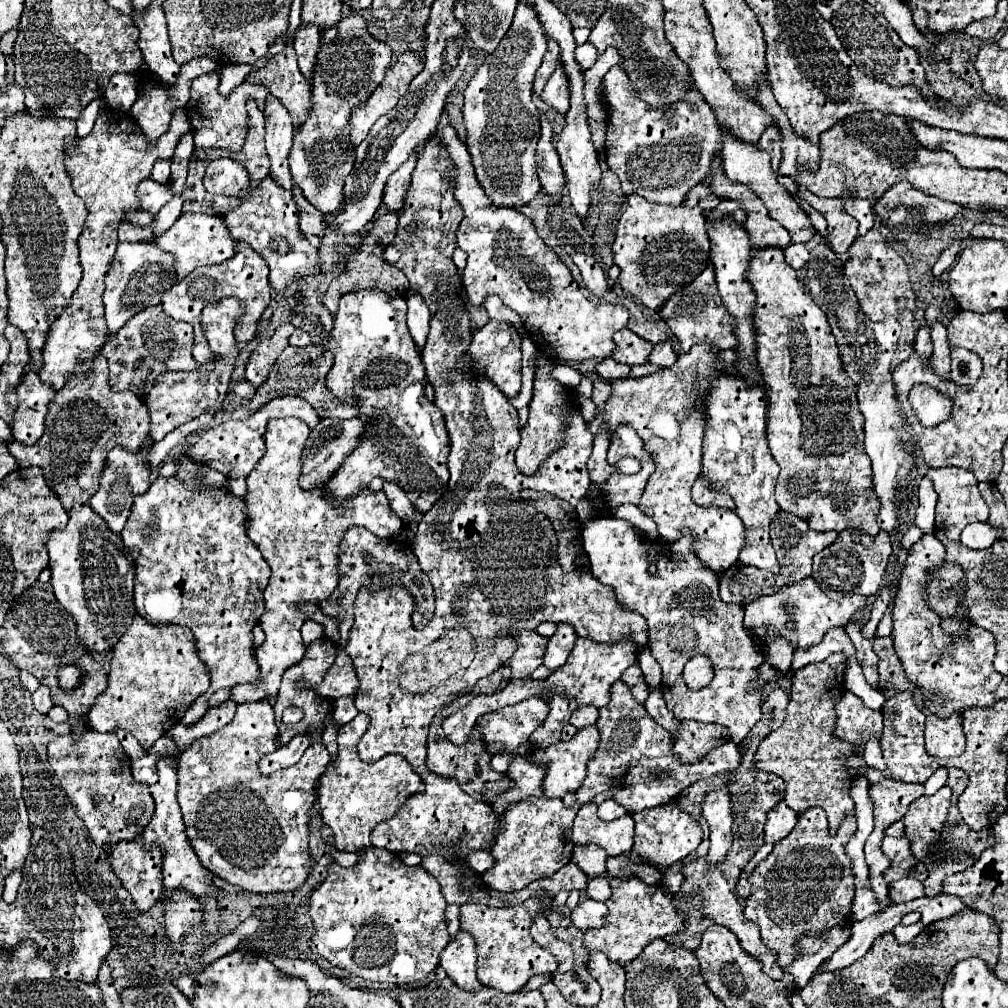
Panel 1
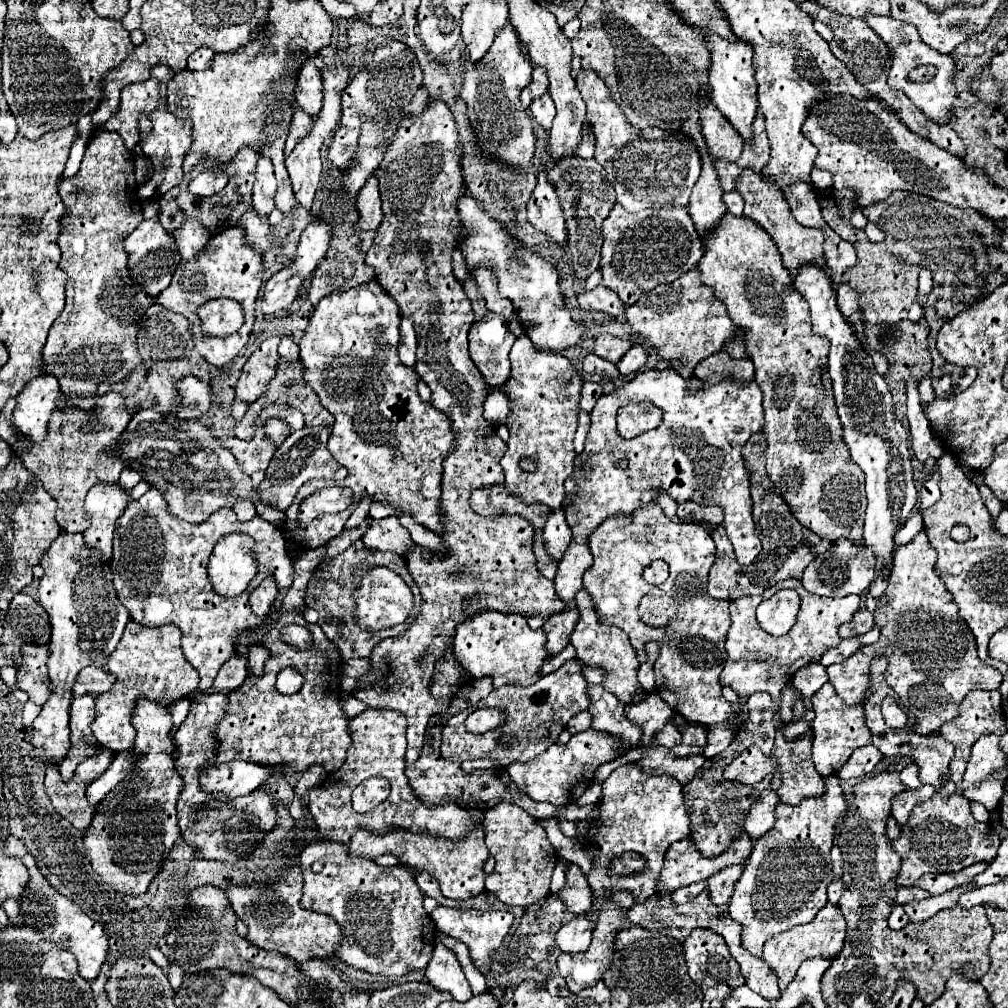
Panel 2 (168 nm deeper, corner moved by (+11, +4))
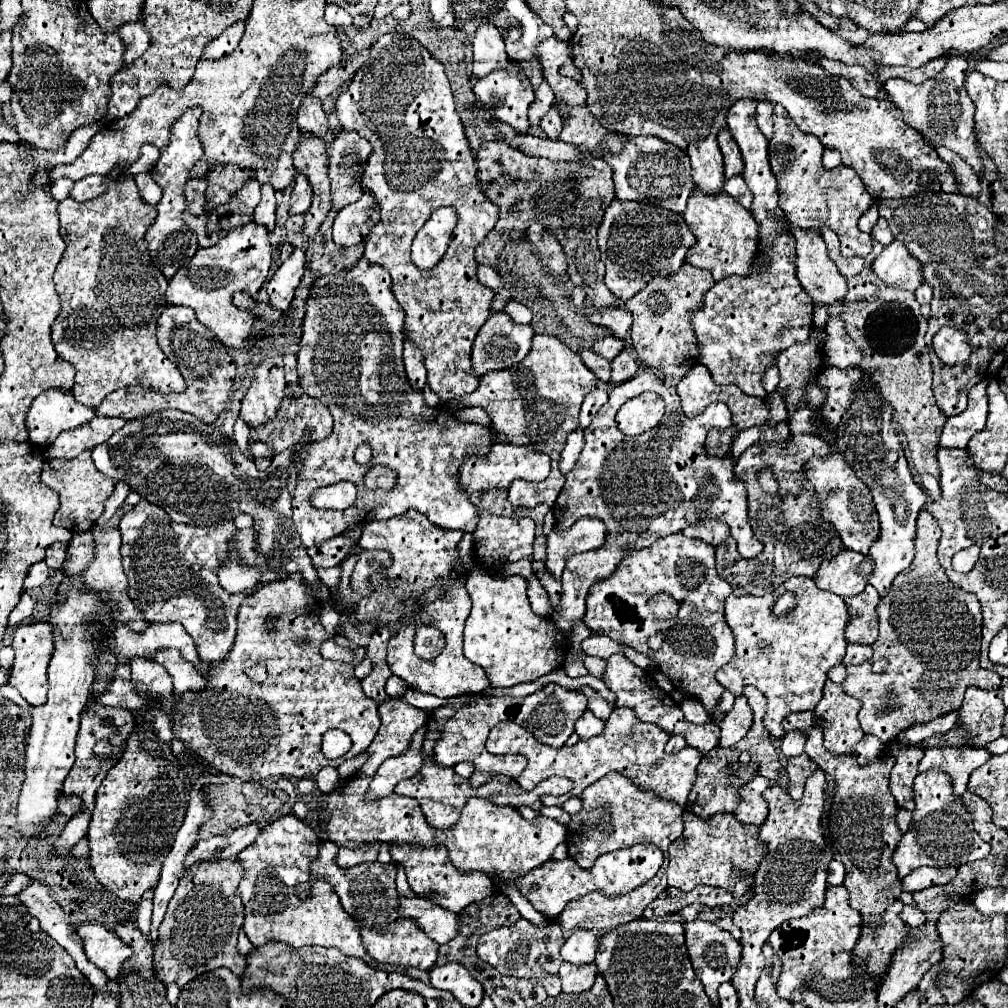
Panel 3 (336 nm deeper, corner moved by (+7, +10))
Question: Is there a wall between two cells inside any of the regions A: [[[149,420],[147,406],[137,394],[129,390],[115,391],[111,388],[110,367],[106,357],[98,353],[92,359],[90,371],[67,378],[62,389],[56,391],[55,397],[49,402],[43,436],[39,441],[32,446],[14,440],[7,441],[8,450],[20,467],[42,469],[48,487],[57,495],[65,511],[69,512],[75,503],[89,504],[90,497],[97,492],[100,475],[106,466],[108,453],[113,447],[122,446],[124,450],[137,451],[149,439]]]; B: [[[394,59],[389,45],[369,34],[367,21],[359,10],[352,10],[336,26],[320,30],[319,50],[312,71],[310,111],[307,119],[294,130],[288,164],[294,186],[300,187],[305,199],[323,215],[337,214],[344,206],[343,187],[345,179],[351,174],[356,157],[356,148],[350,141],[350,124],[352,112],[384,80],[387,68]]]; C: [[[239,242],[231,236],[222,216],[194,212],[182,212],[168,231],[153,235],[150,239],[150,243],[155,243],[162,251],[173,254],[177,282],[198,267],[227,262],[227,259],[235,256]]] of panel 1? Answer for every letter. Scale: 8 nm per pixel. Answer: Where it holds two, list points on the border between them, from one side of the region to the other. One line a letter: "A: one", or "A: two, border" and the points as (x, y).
A: one
B: one
C: one

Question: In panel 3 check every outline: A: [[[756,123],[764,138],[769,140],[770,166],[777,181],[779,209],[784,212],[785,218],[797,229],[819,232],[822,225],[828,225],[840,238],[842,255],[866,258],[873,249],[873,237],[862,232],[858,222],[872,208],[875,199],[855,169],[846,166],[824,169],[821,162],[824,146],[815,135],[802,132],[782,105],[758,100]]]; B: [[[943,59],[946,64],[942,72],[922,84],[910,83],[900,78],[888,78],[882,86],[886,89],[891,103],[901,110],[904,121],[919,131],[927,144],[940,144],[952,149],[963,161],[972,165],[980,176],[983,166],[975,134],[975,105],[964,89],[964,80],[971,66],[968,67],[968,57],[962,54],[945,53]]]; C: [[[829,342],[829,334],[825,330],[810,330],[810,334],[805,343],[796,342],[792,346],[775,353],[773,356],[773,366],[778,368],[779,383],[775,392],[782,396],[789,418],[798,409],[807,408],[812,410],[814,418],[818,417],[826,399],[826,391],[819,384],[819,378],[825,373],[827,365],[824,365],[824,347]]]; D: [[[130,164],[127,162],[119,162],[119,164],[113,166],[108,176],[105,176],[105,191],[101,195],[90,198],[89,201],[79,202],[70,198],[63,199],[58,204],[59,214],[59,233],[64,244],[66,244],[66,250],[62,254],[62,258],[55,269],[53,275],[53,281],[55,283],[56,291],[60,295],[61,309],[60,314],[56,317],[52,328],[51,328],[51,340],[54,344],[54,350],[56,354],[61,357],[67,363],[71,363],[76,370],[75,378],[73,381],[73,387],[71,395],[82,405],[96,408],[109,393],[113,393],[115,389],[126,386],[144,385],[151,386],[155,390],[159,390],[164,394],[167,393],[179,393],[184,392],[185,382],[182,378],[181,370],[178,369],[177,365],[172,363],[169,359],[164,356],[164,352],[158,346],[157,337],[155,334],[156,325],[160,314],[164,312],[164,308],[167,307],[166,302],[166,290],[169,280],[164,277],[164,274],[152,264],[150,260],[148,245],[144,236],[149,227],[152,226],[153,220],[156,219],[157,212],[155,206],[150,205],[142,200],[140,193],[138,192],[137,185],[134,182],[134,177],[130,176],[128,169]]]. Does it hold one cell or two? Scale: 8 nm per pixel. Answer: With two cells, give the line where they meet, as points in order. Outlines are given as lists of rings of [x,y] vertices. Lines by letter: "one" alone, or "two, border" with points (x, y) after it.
A: two, border (772, 103), (772, 135), (770, 139)
B: one
C: one
D: one

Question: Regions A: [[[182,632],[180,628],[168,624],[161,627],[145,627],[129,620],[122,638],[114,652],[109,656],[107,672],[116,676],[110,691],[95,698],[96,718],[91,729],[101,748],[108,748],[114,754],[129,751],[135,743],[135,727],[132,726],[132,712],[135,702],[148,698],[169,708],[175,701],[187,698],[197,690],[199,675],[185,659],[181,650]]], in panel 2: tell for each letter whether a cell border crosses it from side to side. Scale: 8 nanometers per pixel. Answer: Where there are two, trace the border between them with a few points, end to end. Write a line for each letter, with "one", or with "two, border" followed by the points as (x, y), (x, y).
A: one

